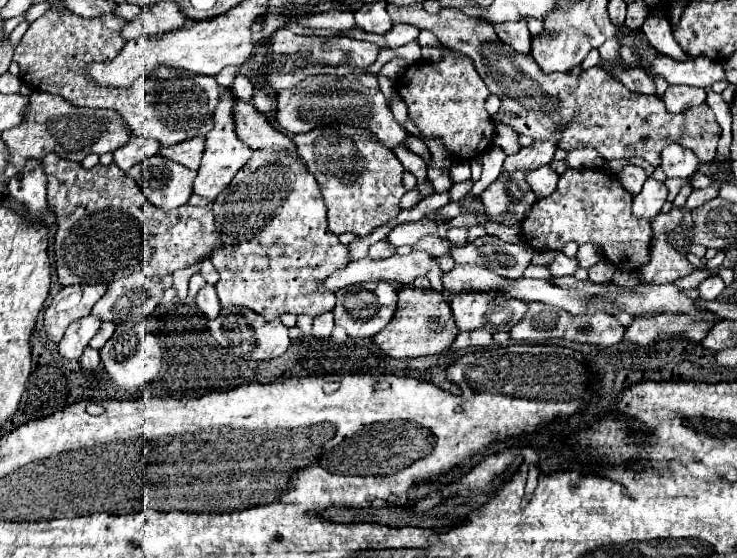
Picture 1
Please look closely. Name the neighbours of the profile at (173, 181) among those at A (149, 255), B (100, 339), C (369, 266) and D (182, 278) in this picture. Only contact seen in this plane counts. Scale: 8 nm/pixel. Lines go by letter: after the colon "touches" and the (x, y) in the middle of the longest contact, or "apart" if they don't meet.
A: touches (148, 199)
B: apart
C: apart
D: apart

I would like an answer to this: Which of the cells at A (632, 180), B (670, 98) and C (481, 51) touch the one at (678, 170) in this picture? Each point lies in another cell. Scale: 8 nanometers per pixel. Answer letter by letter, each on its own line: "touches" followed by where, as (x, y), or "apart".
A: apart
B: apart
C: touches (680, 146)

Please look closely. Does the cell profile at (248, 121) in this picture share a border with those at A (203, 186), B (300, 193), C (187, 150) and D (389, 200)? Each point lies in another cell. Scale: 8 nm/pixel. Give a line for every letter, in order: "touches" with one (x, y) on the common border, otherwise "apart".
A: touches (234, 127)
B: touches (275, 149)
C: apart
D: touches (294, 144)

